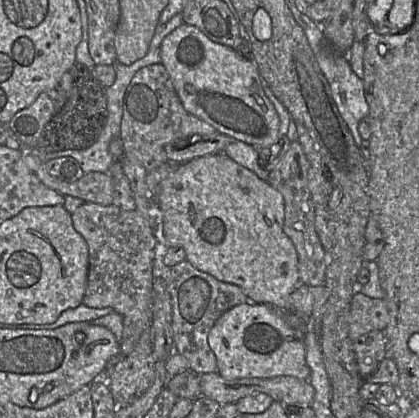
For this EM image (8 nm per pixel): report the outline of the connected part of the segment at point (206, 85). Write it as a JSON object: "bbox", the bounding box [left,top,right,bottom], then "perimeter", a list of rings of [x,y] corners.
{"bbox":[161,23,280,149],"perimeter":[[[184,23],[162,41],[161,60],[187,112],[210,124],[218,132],[249,143],[256,149],[270,147],[279,141],[280,119],[264,94],[261,76],[252,58],[244,57],[233,48],[212,41],[197,27]]]}

